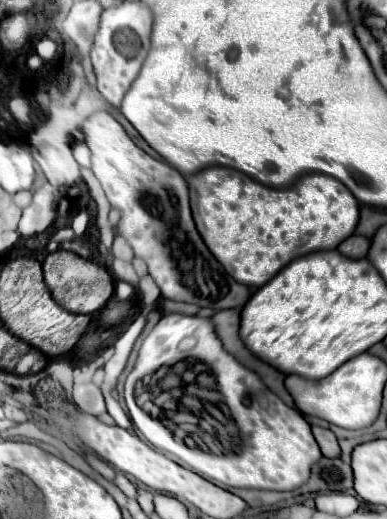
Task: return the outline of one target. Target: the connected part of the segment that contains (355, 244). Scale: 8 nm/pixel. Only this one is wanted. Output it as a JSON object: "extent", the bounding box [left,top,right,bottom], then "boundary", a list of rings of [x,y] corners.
{"extent":[338,236,370,258],"boundary":[[[350,236],[346,238],[340,246],[338,246],[338,252],[342,252],[344,256],[350,256],[350,258],[366,258],[370,250],[370,240],[366,236]]]}

